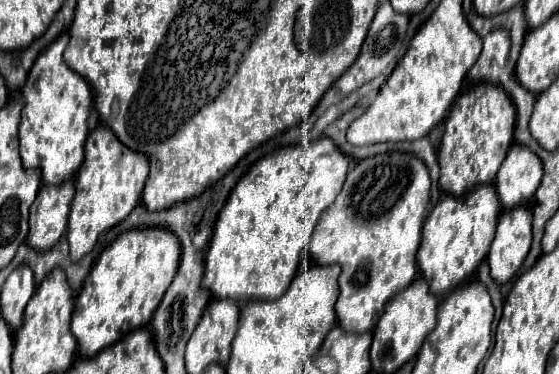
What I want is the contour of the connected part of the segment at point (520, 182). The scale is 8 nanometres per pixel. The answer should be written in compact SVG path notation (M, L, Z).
M512 145L498 175L496 191L504 209L526 205L542 179L542 161L522 145Z

